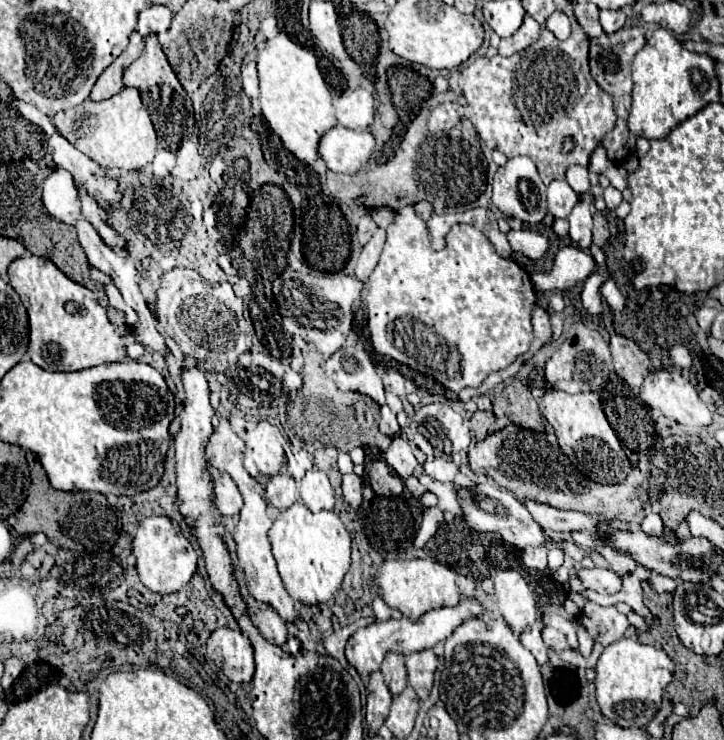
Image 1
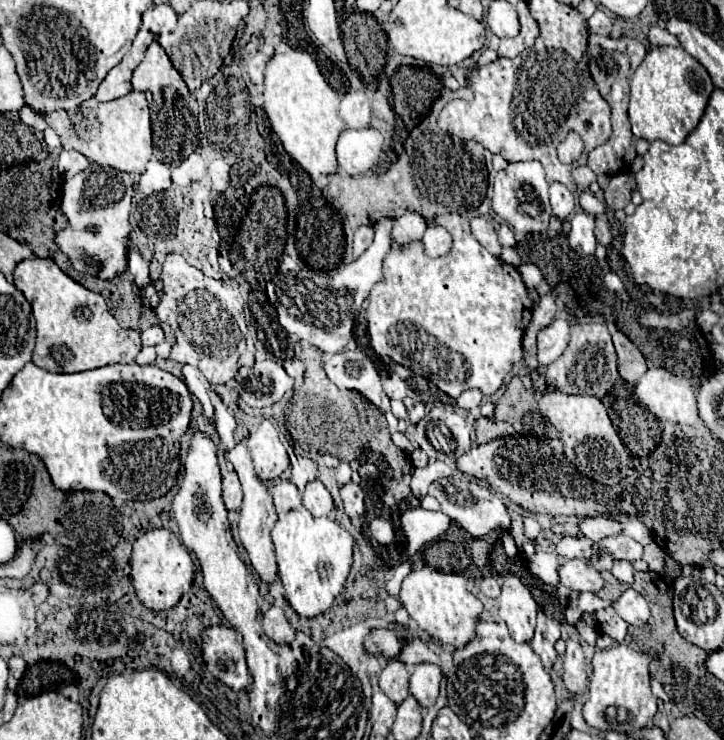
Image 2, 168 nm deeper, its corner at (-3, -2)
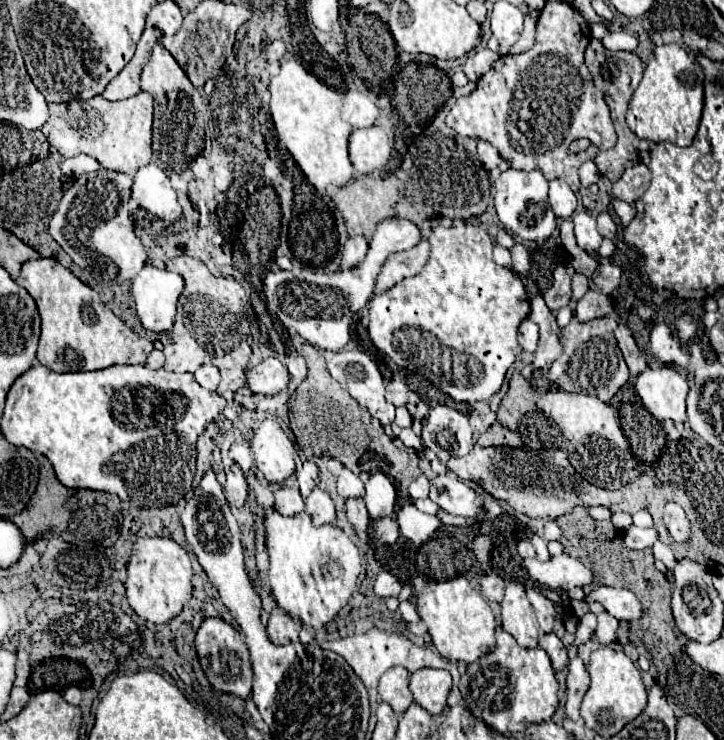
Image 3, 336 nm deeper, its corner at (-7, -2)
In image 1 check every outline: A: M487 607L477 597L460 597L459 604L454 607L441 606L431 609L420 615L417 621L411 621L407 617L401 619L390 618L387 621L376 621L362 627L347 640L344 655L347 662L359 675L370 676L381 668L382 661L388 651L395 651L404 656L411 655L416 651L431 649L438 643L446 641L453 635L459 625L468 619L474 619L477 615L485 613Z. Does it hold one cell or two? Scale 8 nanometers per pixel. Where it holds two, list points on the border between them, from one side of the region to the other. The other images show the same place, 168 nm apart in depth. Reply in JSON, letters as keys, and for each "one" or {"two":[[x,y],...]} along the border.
{"A":"one"}

